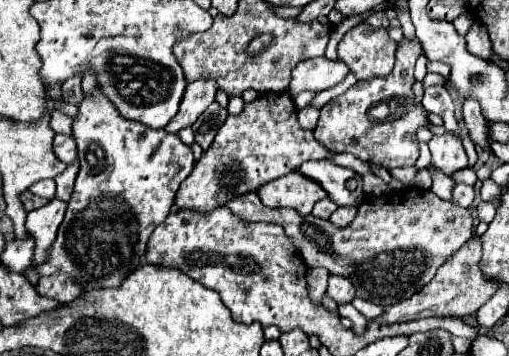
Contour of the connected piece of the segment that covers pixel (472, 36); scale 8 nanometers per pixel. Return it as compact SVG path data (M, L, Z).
M474 19L473 25L465 35L466 48L470 53L486 61L492 61L492 45L488 31L483 23Z

